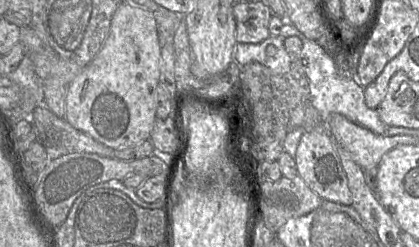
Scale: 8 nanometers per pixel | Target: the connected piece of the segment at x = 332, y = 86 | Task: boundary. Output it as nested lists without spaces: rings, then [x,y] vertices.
[[[301,34],[301,57],[305,66],[311,100],[314,107],[325,118],[325,126],[328,131],[328,116],[341,114],[350,121],[371,130],[377,134],[386,134],[387,125],[380,119],[377,109],[368,107],[365,103],[364,88],[359,85],[345,70],[344,60],[337,66],[334,58],[319,44]]]

